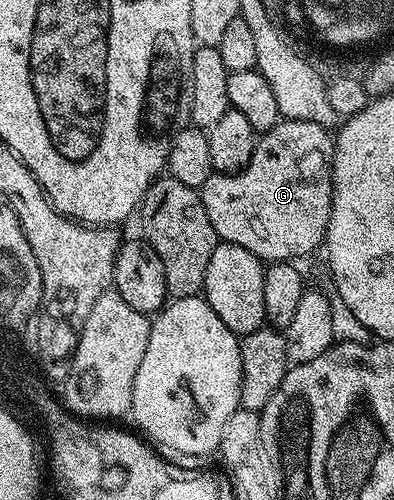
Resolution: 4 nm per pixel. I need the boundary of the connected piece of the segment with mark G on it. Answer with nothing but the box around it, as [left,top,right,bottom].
[198,119,332,263]

